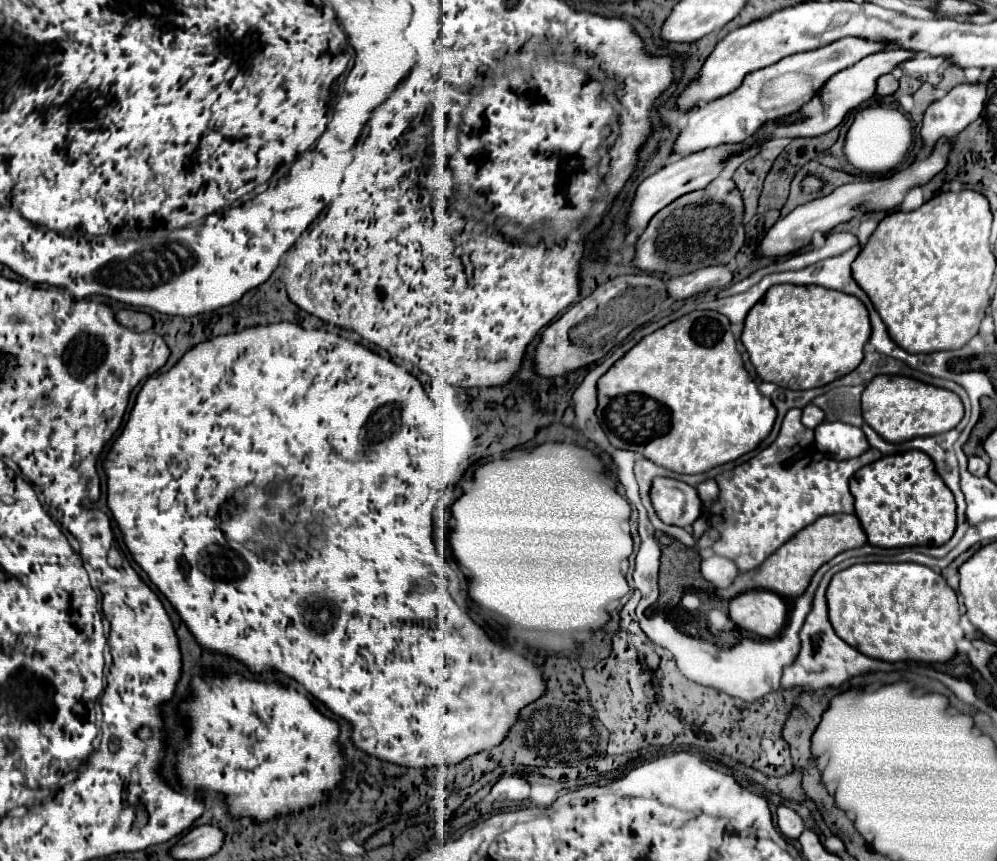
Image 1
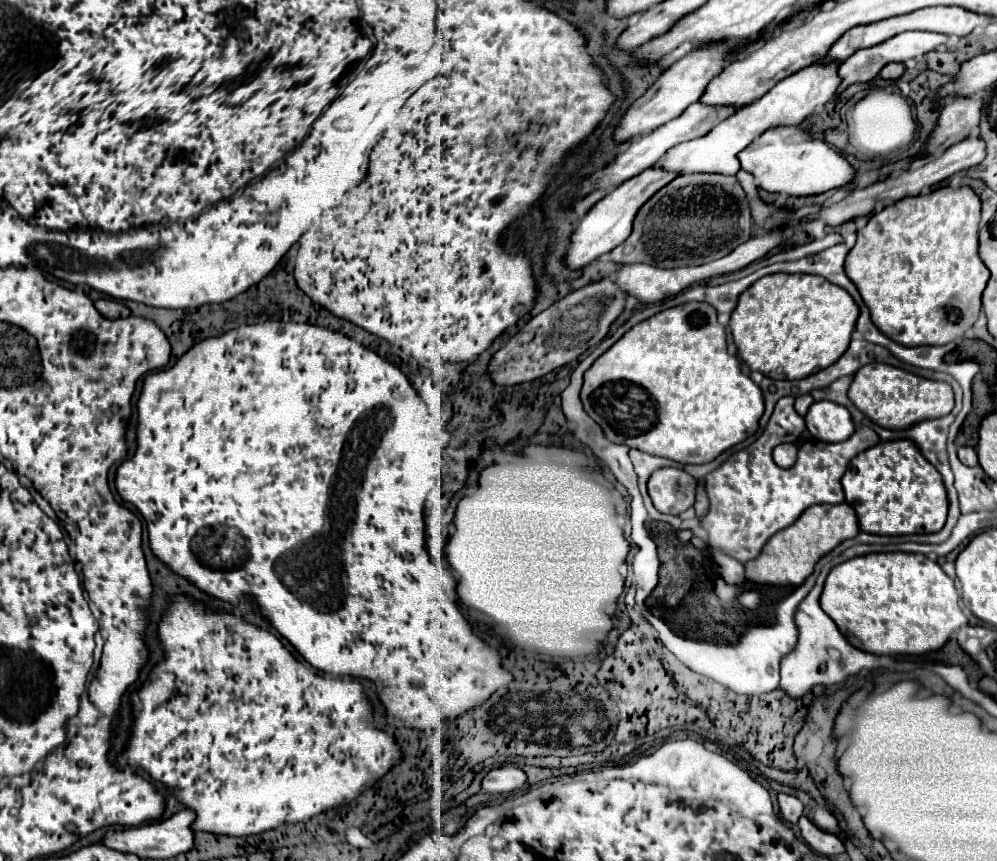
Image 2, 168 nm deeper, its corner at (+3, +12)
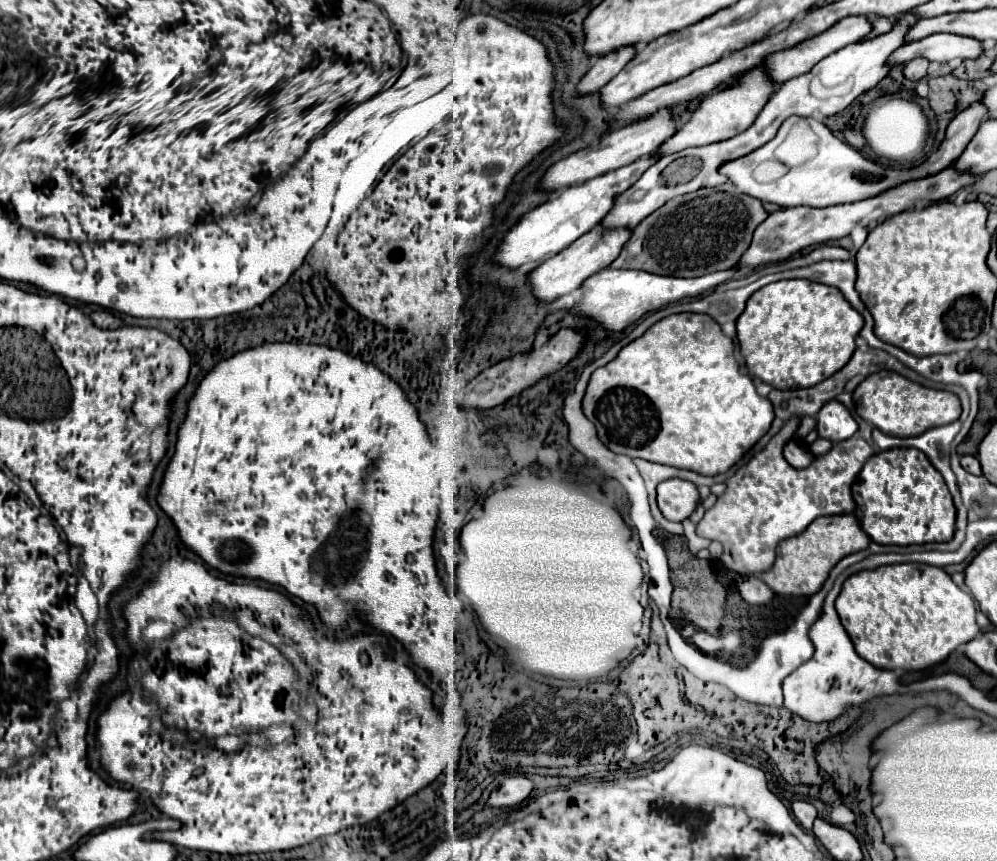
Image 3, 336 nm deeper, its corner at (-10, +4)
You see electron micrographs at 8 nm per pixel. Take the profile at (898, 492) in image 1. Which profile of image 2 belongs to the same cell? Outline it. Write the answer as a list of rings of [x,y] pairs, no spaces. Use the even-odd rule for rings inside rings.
[[[912,440],[878,442],[852,458],[842,476],[846,502],[856,510],[862,532],[870,534],[930,534],[940,532],[948,514],[948,496],[940,472],[924,460]]]

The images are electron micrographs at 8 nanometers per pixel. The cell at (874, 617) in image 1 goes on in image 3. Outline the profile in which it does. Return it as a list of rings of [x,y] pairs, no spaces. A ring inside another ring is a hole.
[[[891,564],[877,570],[863,570],[845,580],[835,602],[843,628],[851,636],[855,652],[869,664],[883,670],[925,670],[943,662],[959,644],[973,640],[979,634],[975,622],[975,600],[965,594],[945,570],[935,566]]]

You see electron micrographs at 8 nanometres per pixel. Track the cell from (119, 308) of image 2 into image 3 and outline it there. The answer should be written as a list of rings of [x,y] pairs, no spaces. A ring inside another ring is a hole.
[[[97,310],[97,312],[93,312],[93,314],[91,314],[91,320],[93,320],[95,326],[99,326],[99,328],[109,328],[109,330],[121,326],[121,320],[115,318],[115,316],[113,316],[111,312],[107,312],[107,310]]]

